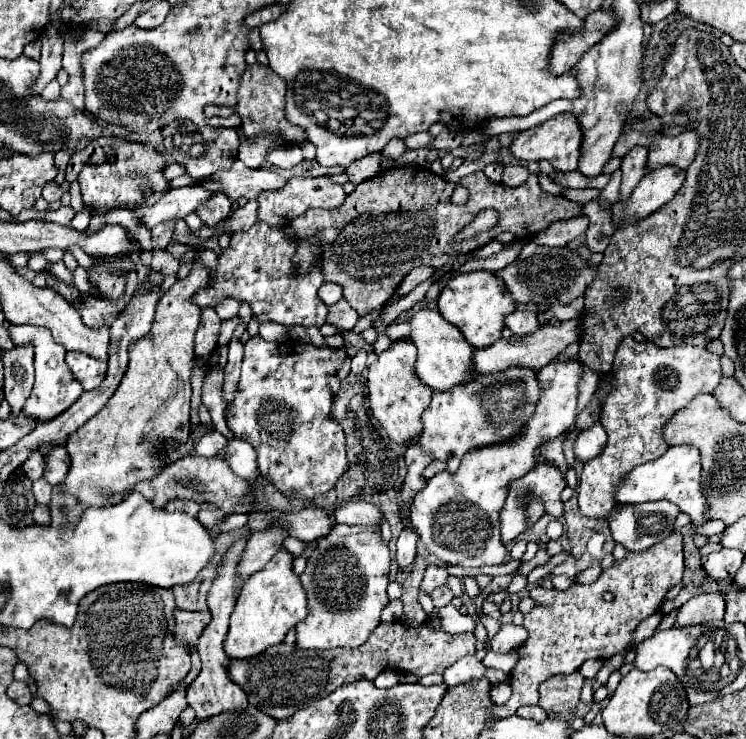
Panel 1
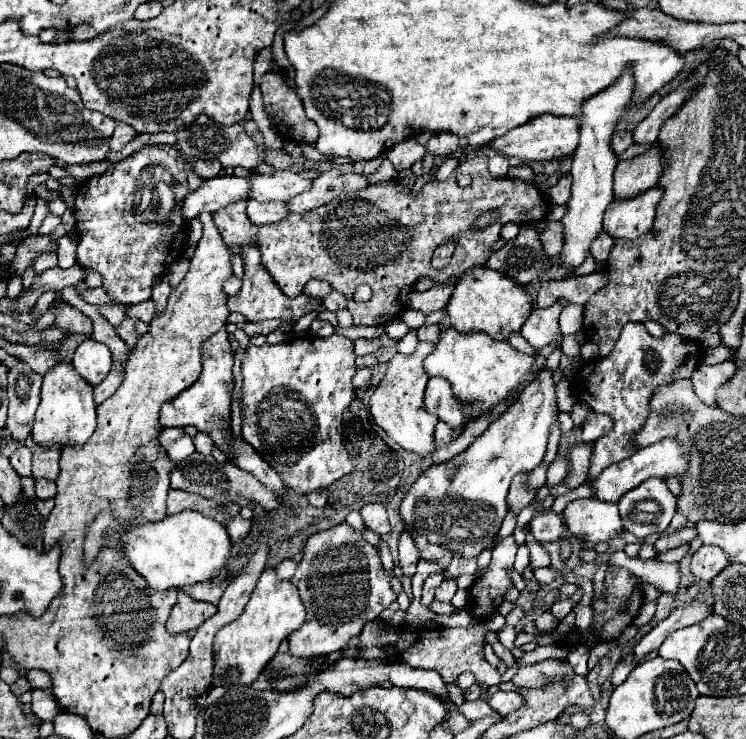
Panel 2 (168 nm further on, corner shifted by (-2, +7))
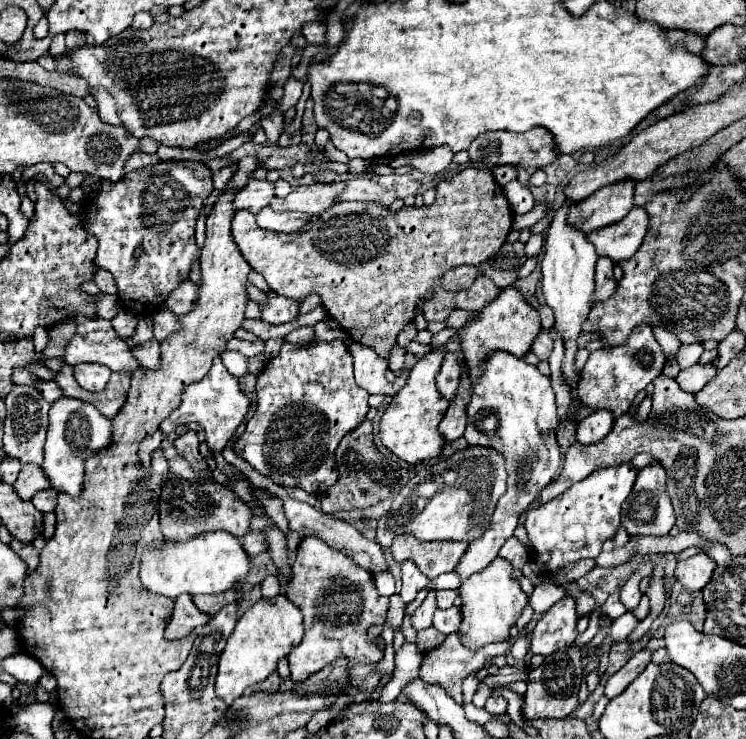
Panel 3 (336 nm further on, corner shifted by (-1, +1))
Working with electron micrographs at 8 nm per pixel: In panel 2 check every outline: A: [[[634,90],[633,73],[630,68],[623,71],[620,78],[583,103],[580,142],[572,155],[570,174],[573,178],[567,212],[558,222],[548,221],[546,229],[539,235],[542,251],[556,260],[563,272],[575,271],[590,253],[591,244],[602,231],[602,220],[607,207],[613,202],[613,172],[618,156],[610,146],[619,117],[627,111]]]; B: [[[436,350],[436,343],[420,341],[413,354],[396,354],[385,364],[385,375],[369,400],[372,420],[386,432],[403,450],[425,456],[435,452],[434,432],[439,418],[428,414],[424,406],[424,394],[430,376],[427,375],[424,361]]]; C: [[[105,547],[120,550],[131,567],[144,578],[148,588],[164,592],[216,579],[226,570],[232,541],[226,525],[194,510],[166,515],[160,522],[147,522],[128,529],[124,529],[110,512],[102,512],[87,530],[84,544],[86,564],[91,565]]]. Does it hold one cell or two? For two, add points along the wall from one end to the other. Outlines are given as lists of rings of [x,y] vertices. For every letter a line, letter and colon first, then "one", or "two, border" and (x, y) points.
A: two, border (560, 221), (563, 239), (556, 260)
B: one
C: one

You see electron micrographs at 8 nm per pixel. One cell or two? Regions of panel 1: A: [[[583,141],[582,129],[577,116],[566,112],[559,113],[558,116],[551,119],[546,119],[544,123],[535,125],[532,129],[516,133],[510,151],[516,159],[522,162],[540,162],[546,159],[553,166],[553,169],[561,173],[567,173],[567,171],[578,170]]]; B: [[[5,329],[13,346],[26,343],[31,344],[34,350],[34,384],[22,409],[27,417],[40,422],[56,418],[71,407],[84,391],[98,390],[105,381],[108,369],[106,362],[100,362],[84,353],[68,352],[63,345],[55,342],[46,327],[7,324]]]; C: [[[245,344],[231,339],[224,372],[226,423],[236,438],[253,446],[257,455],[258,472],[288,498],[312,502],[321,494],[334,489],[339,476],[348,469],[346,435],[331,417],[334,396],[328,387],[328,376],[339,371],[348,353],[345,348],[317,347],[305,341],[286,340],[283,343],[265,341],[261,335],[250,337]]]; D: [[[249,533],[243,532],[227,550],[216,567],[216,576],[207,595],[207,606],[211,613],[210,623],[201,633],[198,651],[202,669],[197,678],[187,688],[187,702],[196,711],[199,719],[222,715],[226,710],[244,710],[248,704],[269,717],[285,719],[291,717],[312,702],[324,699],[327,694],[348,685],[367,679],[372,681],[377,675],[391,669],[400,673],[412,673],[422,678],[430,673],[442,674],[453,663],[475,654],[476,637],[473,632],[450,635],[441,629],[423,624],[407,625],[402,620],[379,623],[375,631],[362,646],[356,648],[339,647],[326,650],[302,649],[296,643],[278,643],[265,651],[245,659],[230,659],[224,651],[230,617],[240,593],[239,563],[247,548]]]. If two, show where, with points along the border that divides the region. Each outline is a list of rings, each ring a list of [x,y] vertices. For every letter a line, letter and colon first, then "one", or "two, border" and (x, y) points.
A: one
B: two, border (68, 352), (64, 357), (65, 364), (73, 378), (84, 390)
C: two, border (244, 344), (238, 381), (231, 402), (227, 405)
D: two, border (230, 659), (226, 667), (226, 673), (244, 692), (248, 703)

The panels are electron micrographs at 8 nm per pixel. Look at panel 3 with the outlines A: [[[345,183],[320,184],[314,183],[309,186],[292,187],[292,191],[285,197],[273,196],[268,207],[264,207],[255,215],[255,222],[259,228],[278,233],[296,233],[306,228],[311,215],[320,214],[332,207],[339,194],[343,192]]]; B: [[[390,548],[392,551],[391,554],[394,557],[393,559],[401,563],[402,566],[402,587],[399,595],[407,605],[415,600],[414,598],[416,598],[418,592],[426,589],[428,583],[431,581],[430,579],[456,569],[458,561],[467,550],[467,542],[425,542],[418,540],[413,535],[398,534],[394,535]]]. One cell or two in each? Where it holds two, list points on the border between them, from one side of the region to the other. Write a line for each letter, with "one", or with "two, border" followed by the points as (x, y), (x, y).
A: two, border (268, 207), (274, 210), (303, 211), (310, 215)
B: two, border (400, 562), (410, 560), (429, 579)

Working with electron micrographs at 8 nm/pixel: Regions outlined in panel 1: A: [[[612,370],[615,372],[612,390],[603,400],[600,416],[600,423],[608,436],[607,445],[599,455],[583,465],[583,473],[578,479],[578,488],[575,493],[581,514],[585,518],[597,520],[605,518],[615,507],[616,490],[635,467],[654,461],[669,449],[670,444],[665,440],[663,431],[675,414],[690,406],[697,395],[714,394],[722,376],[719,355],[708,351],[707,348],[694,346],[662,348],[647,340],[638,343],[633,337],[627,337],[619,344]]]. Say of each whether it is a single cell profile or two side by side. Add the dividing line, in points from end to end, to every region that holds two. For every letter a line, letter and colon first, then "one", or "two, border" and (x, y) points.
A: one

